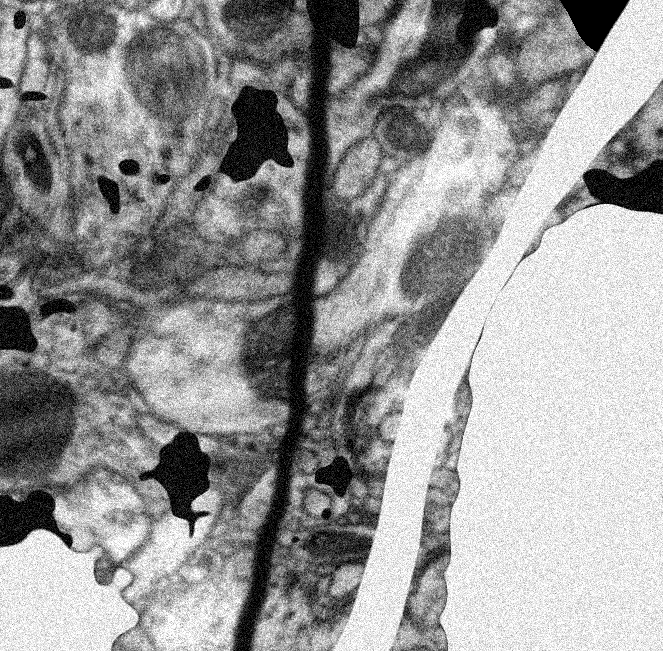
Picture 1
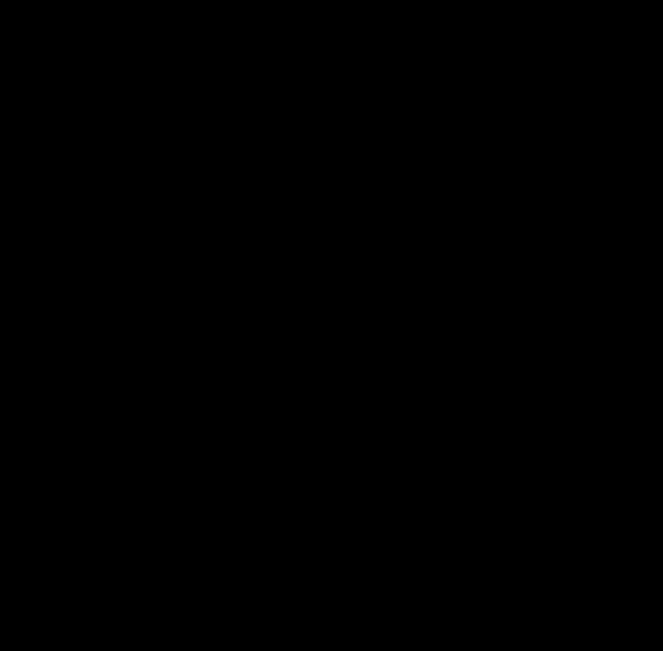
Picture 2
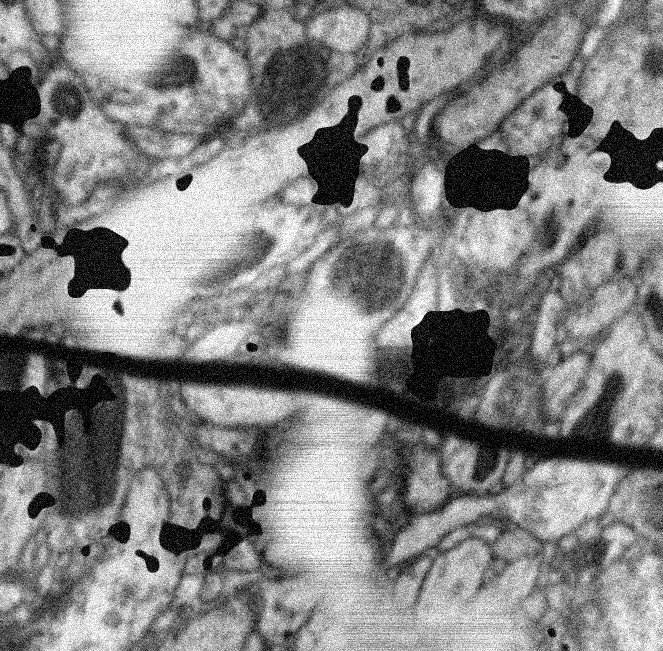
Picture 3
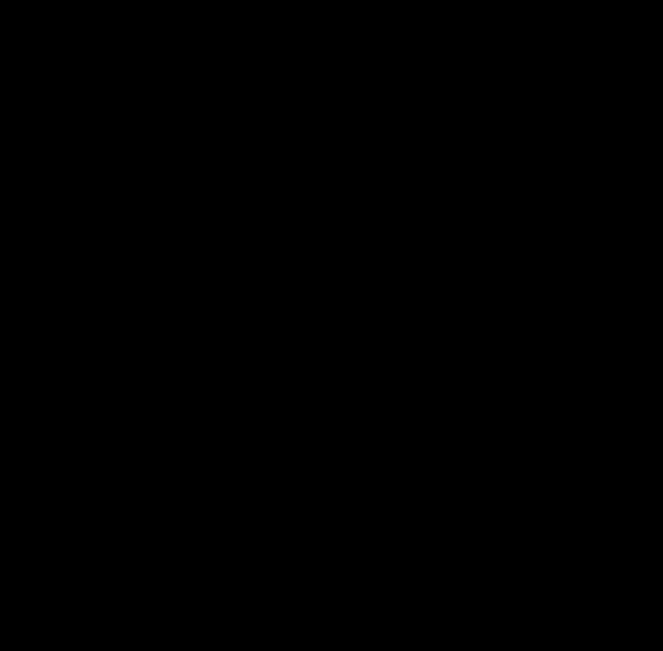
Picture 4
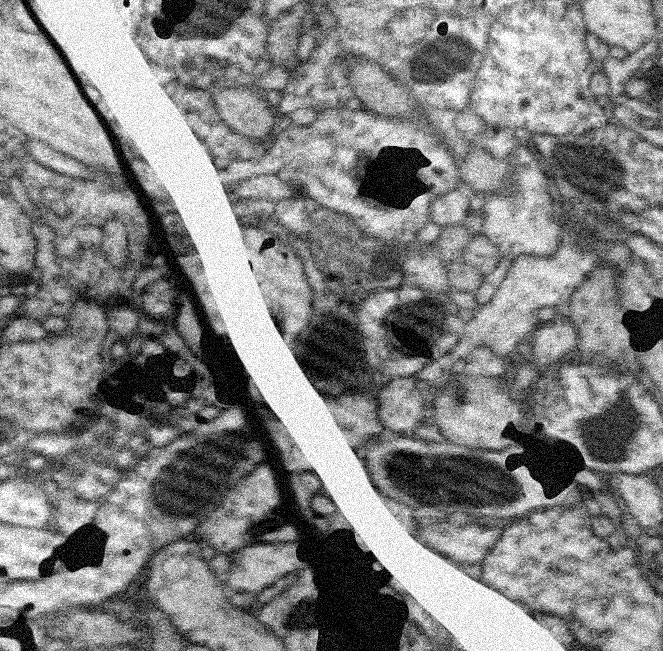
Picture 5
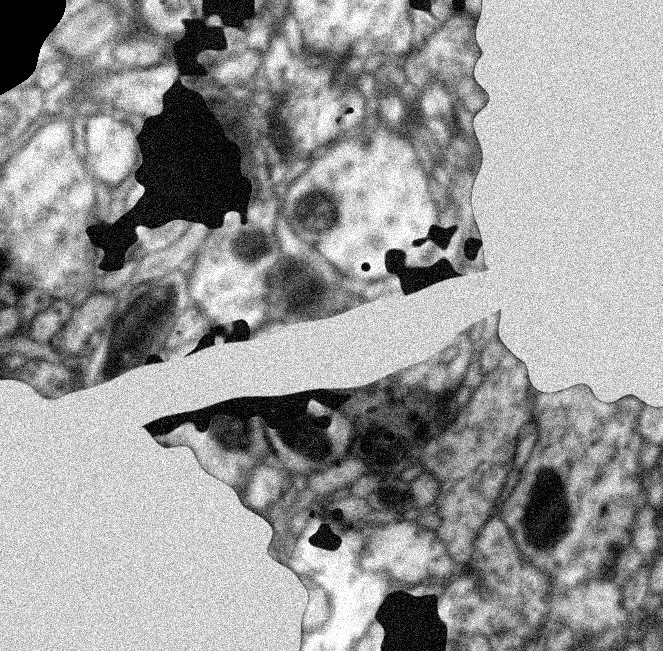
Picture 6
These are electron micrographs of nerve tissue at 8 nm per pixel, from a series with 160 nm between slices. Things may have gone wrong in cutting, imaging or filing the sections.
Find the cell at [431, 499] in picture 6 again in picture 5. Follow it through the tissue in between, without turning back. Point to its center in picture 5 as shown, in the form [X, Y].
[450, 209]

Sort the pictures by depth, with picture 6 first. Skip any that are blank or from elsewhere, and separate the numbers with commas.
6, 5, 3, 1

